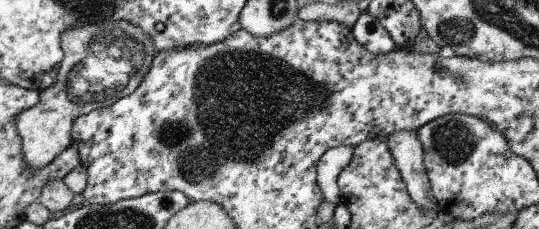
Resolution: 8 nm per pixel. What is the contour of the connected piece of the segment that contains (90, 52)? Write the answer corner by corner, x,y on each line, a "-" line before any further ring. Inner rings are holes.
104,19
76,26
66,30
62,38
64,58
58,78
50,88
39,92
38,104
22,112
16,120
31,170
46,168
74,144
71,131
79,116
122,100
146,76
158,52
146,32
126,21

